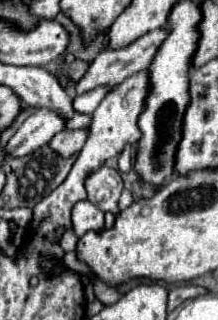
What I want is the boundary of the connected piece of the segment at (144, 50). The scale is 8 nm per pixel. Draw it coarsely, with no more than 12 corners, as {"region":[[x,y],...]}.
{"region":[[169,28],[137,38],[121,50],[101,52],[75,92],[113,88],[147,70]]}

